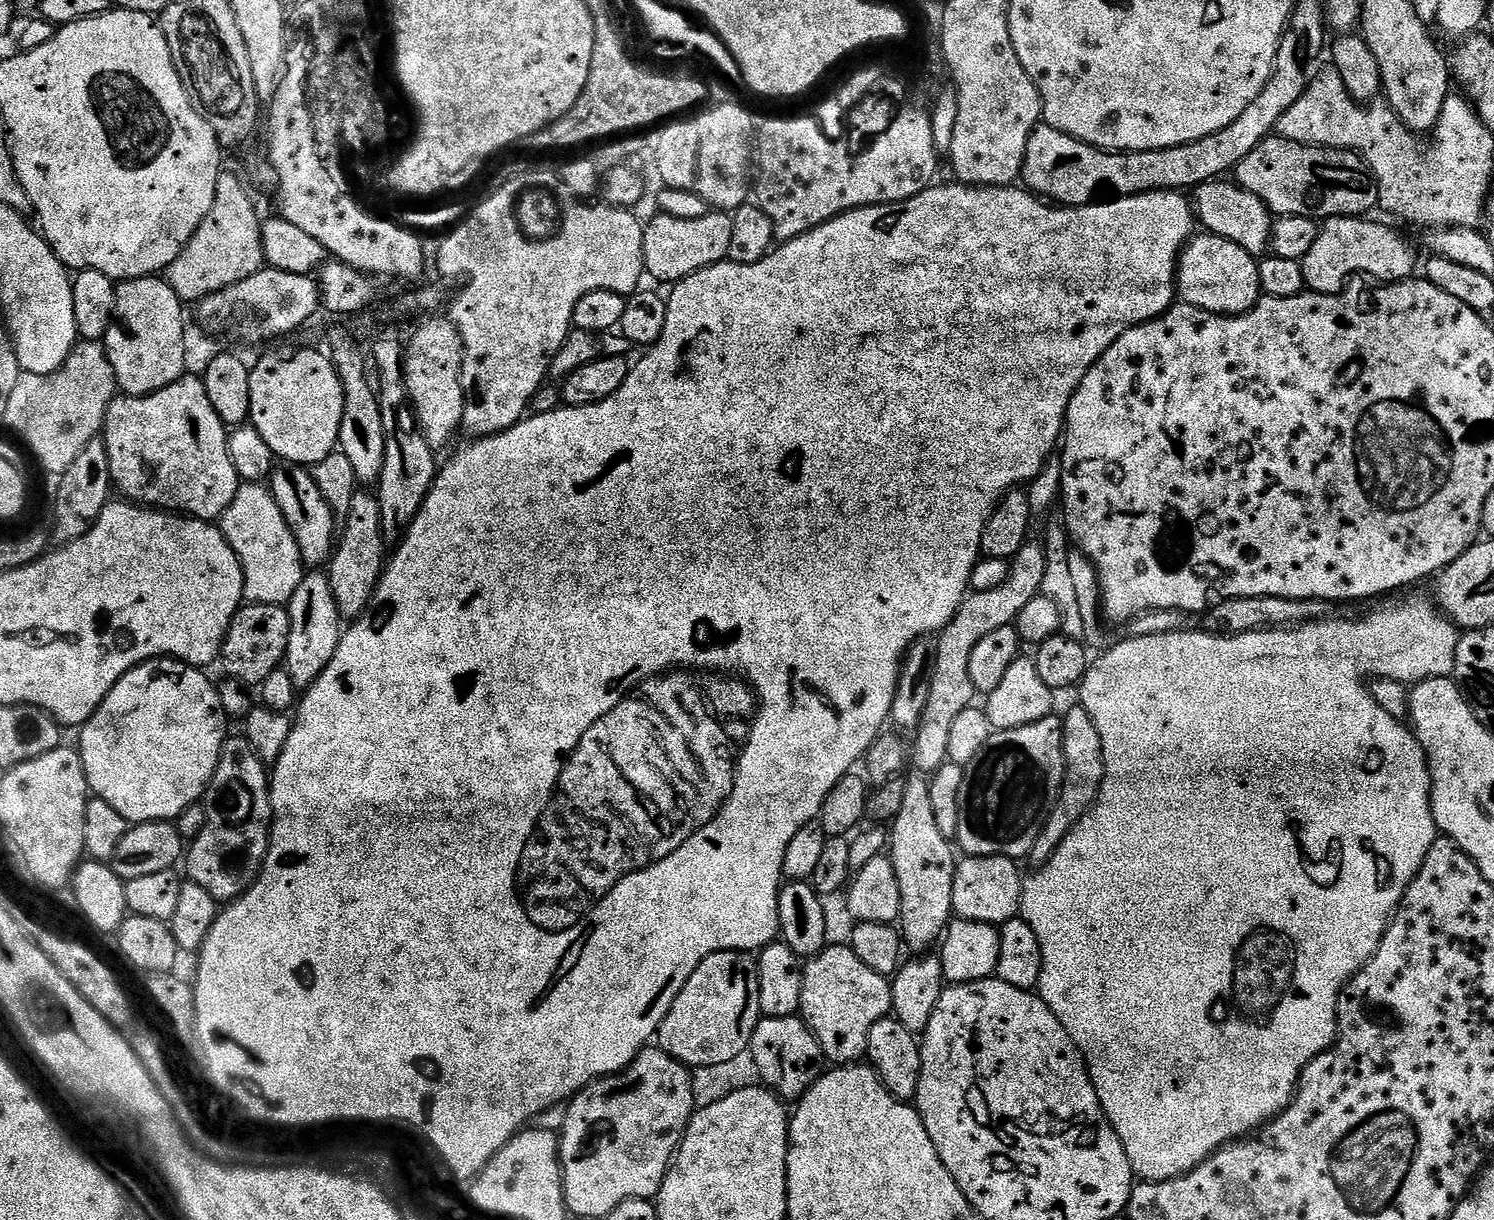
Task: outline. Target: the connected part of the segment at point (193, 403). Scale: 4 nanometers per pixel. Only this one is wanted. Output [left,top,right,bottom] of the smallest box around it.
[102,374,242,521]

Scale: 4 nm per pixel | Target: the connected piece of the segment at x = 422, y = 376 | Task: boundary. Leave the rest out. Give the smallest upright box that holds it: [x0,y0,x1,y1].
[404,318,464,450]

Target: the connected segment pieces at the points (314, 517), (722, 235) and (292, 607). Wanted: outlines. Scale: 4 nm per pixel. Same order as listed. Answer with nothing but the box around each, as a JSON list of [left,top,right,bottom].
[[270,463,338,565],[644,210,731,286],[283,570,342,690]]

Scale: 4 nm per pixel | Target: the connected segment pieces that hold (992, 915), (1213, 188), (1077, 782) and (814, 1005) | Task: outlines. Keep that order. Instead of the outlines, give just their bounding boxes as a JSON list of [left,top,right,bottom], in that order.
[[952,856,1024,926],[1192,178,1274,257],[1030,706,1104,865],[799,944,892,1066]]

